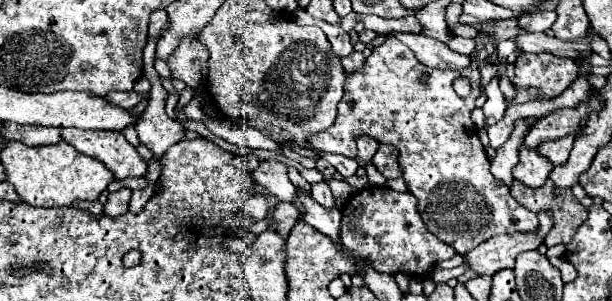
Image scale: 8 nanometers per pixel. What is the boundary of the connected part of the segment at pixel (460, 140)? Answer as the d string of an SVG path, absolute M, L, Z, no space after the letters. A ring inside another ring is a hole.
M387 37L379 47L373 47L371 55L365 59L363 67L351 73L345 73L345 93L337 103L335 123L309 137L309 143L317 151L339 153L349 159L357 155L357 137L369 135L383 145L393 145L397 149L397 161L403 169L408 191L417 197L417 209L423 217L427 229L439 237L443 243L451 245L459 255L465 255L469 249L475 249L485 239L491 239L501 233L535 233L539 229L539 219L533 211L521 207L509 193L509 187L495 179L489 173L489 157L477 137L477 127L471 121L471 111L475 109L475 99L481 95L481 73L479 61L471 57L471 65L459 71L441 71L425 67L417 61L413 51L405 47L399 39ZM421 75L427 75L427 81L421 81ZM455 77L471 79L471 95L467 99L457 97L453 91Z

